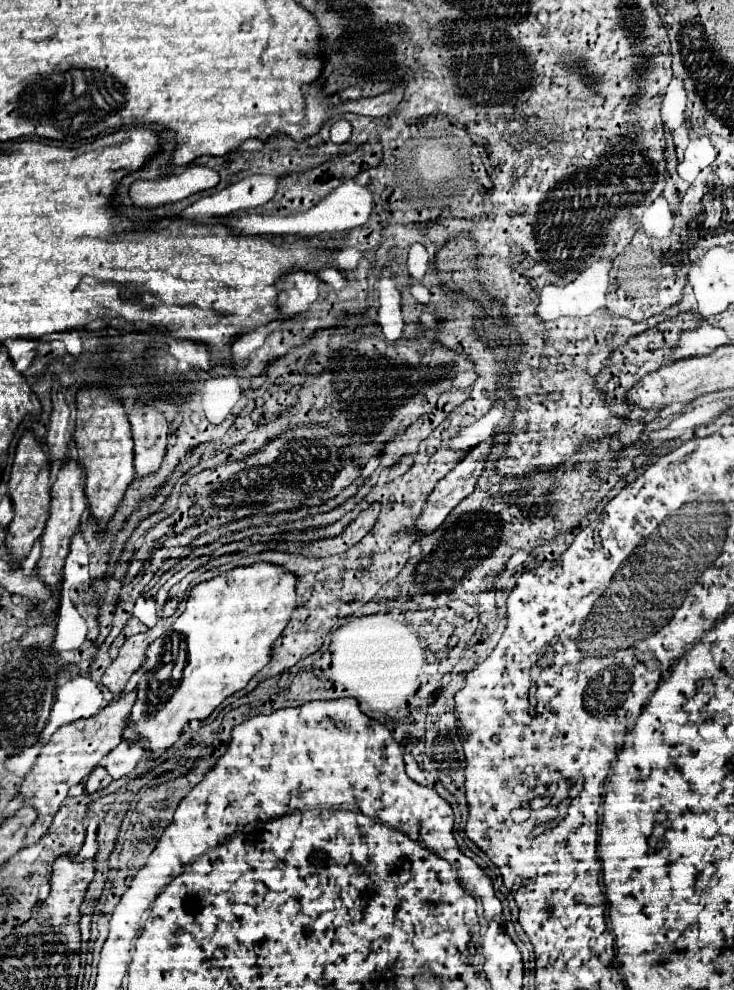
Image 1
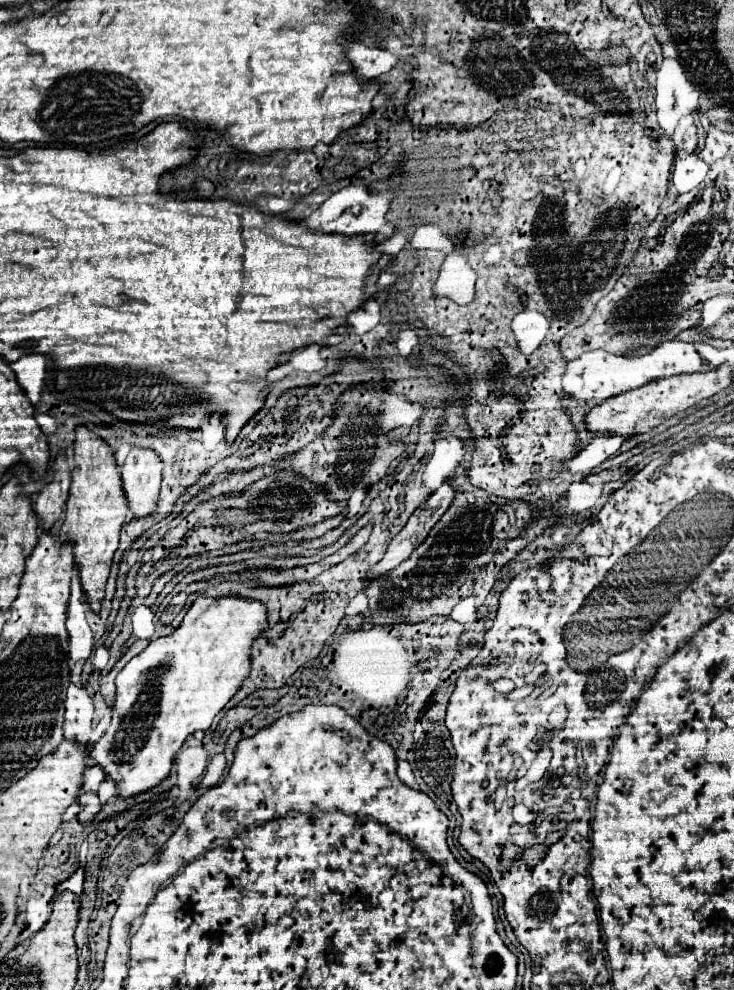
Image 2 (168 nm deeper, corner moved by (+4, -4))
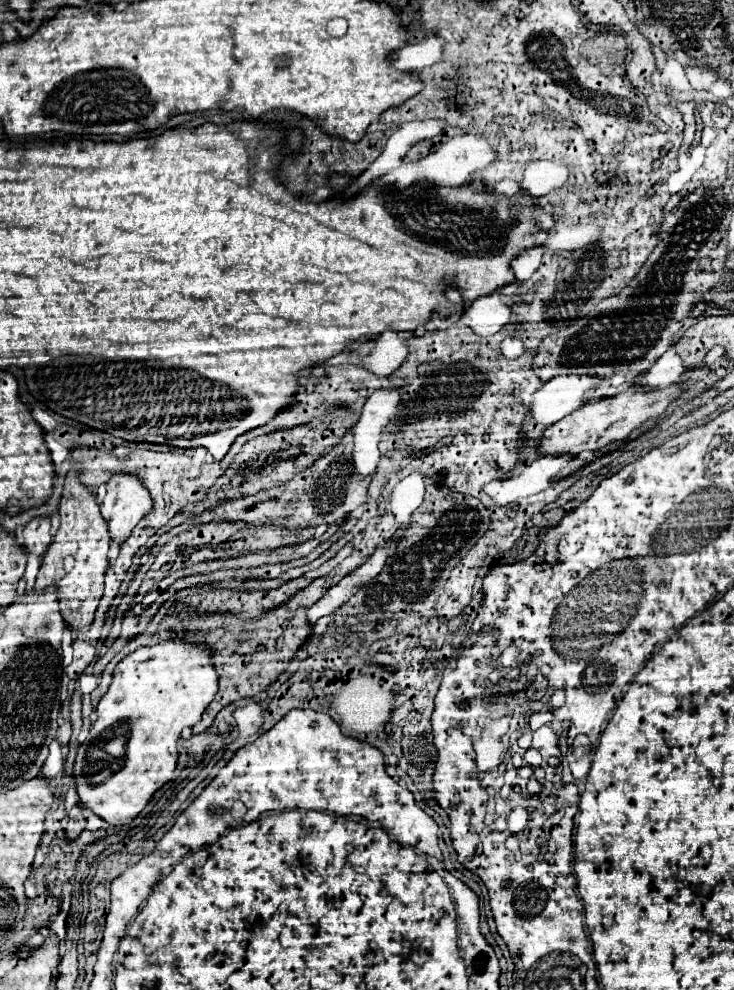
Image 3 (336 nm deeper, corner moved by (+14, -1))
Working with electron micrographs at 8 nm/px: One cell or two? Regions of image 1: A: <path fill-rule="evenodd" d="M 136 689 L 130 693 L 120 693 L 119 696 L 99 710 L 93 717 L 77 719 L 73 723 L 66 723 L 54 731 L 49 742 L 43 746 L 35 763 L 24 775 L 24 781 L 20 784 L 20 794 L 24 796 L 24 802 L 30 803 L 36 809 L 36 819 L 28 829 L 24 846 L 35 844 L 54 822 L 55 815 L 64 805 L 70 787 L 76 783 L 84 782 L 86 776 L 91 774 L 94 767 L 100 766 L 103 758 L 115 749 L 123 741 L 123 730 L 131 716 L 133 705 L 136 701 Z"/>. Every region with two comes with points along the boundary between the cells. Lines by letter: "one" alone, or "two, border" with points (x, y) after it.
A: one

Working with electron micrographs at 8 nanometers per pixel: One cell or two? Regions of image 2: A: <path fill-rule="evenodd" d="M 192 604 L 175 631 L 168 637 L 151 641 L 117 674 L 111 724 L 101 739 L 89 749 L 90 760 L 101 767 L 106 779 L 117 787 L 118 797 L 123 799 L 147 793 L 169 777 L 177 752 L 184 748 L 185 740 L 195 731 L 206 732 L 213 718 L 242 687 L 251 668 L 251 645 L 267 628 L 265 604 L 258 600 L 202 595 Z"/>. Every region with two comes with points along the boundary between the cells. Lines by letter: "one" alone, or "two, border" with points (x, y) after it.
A: one

